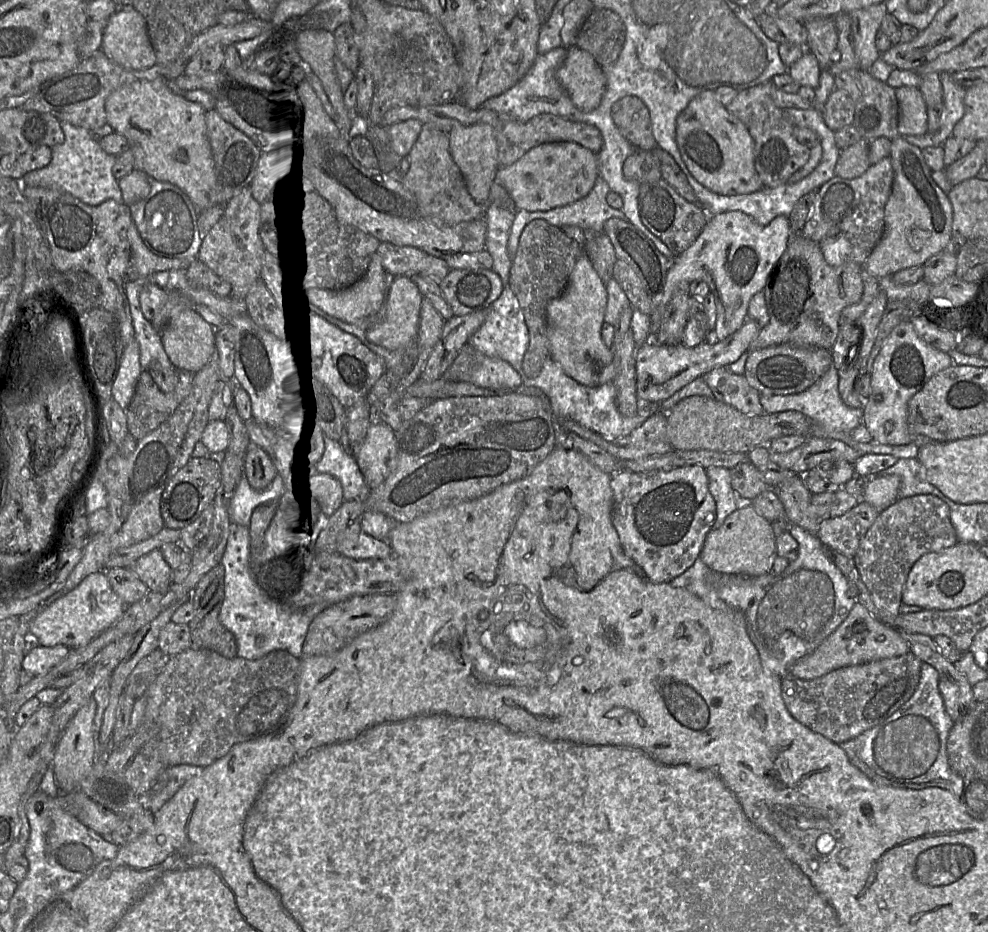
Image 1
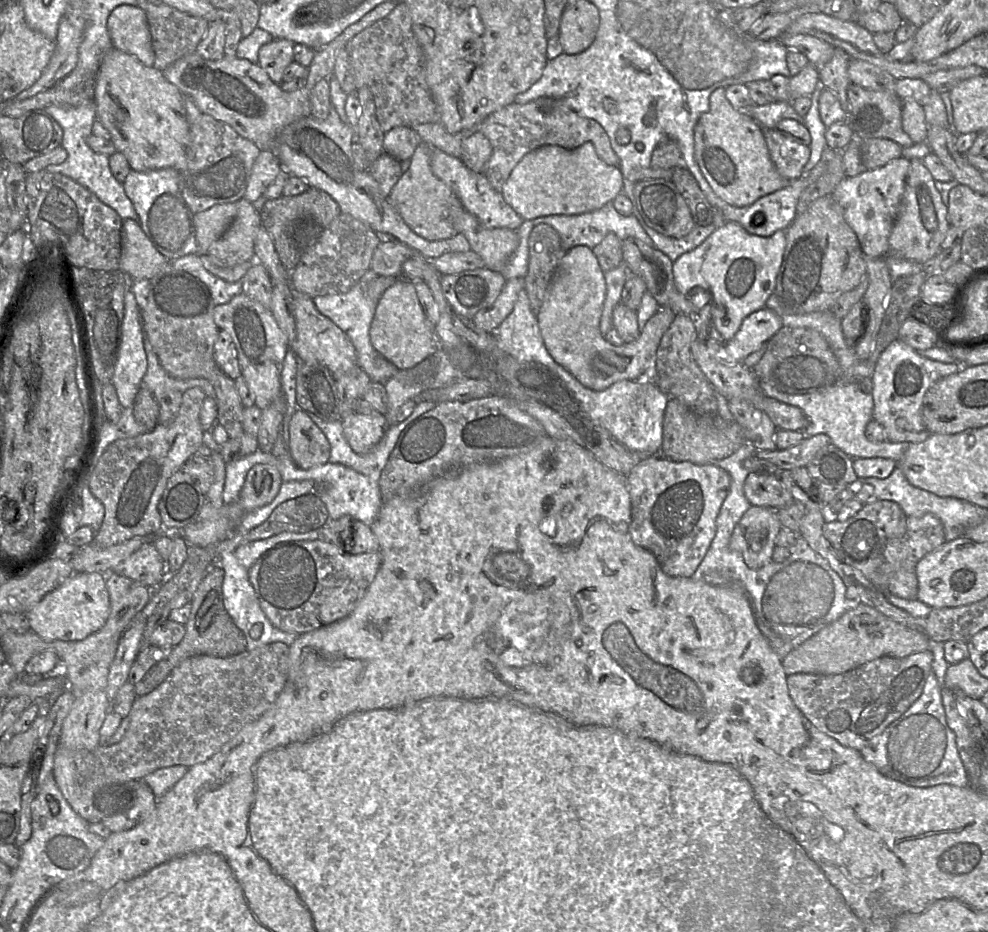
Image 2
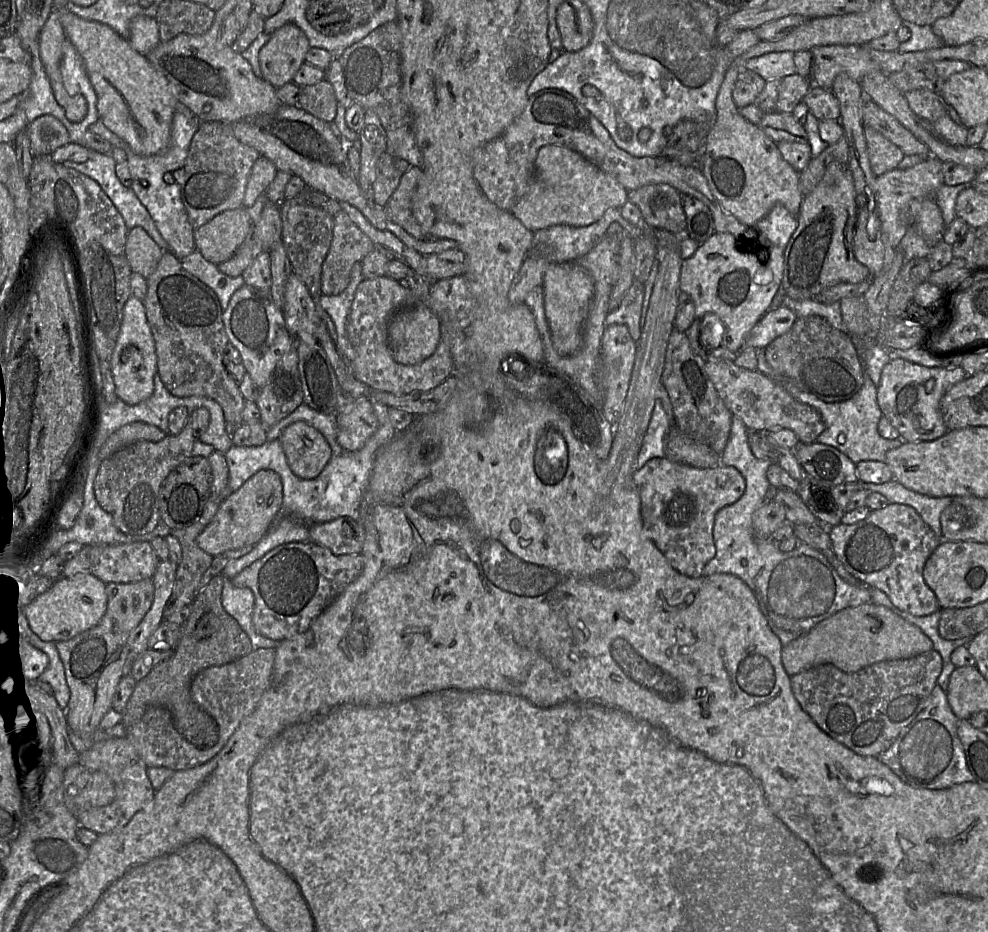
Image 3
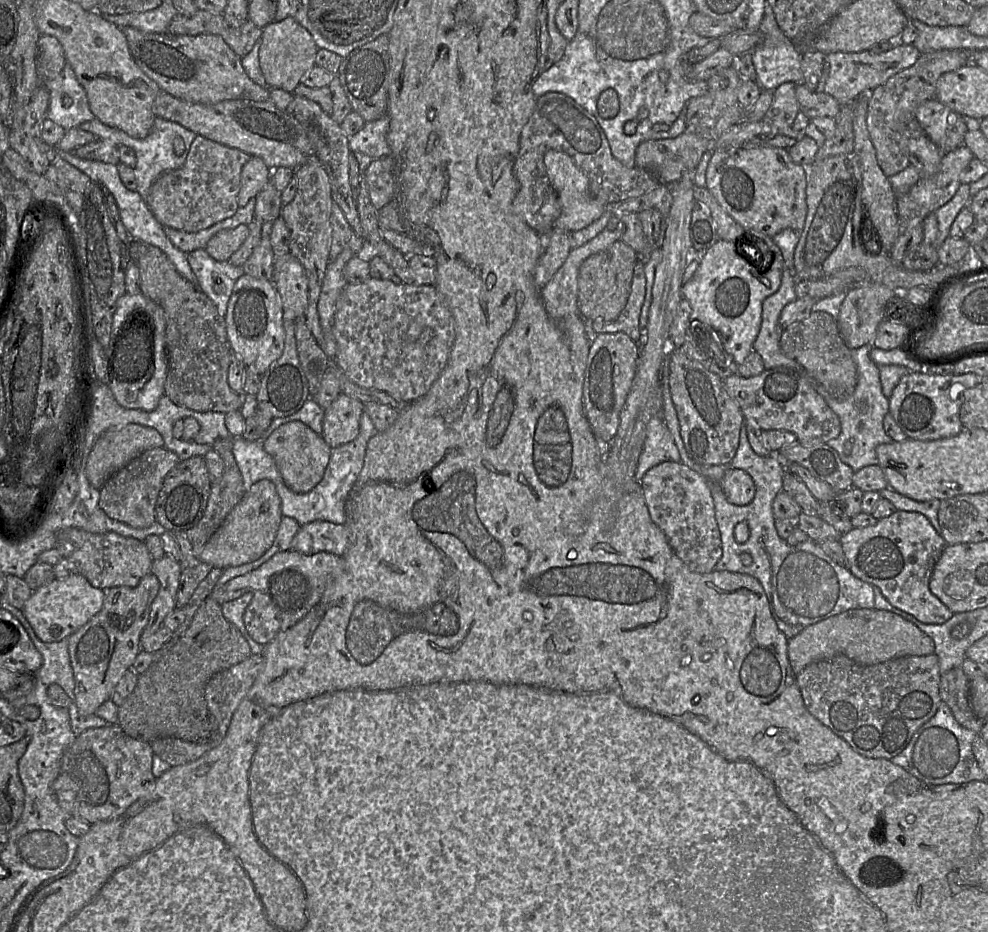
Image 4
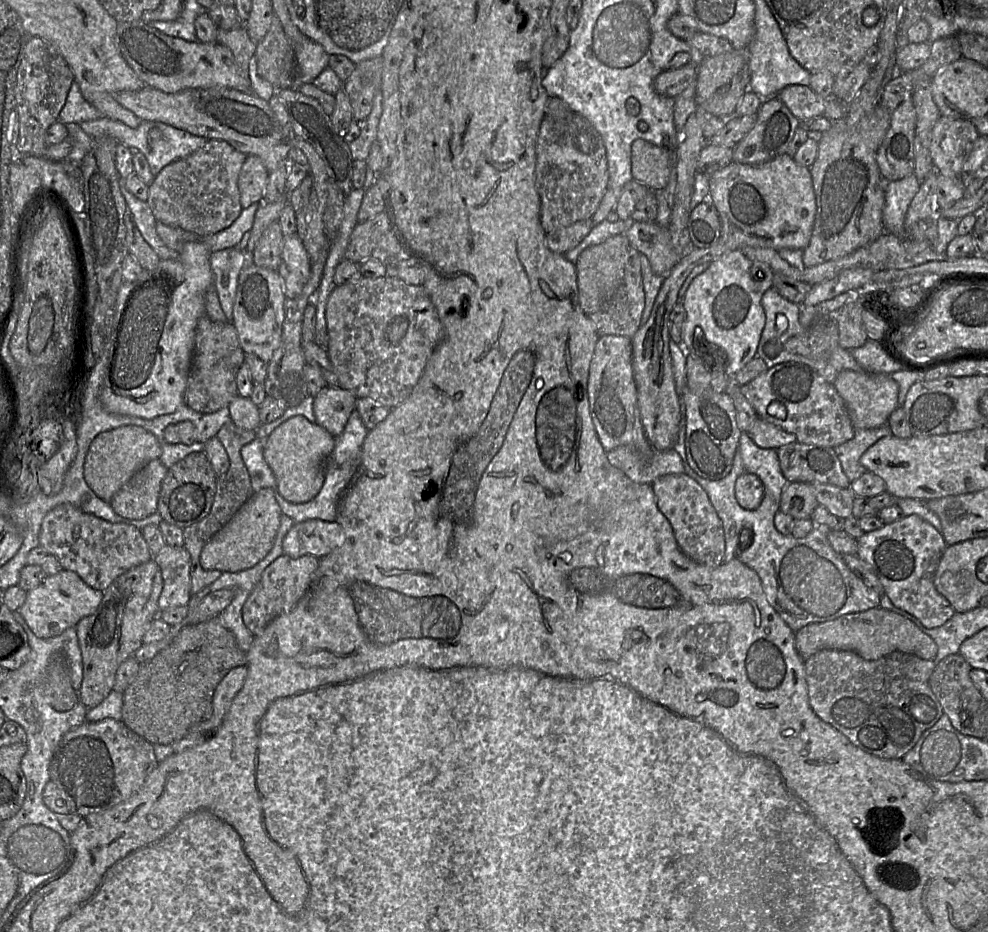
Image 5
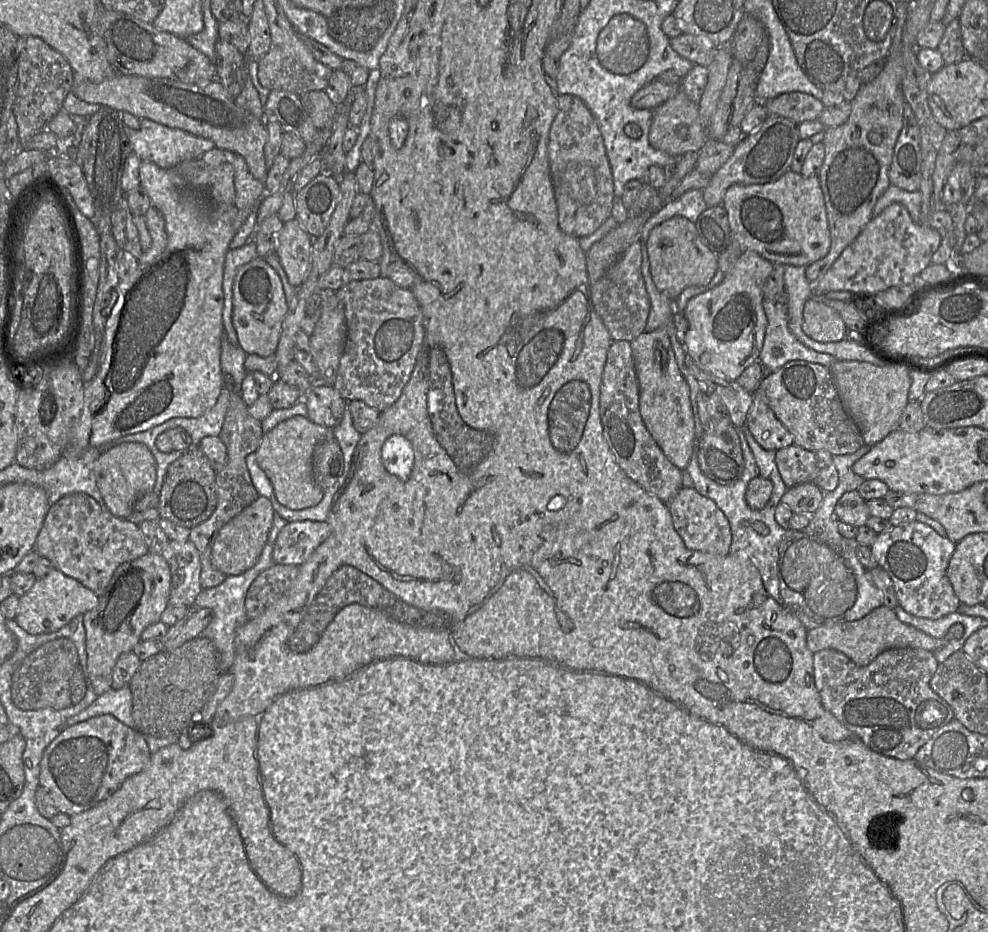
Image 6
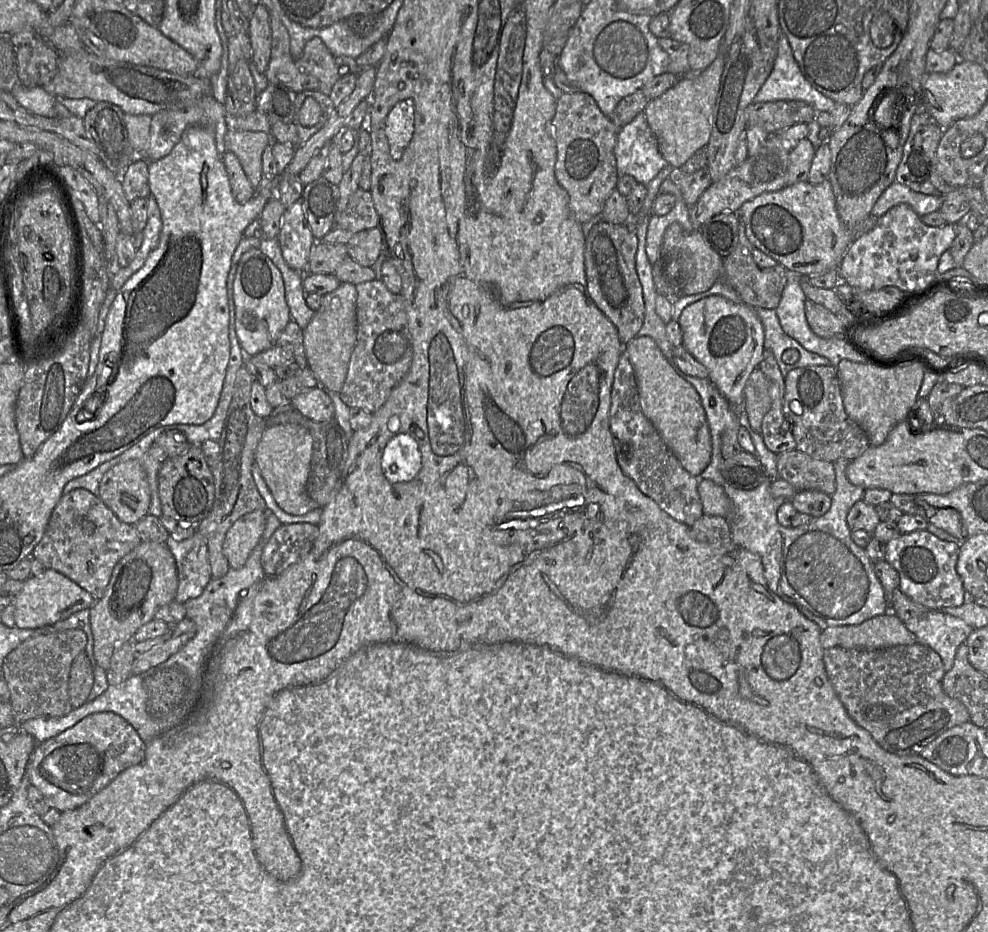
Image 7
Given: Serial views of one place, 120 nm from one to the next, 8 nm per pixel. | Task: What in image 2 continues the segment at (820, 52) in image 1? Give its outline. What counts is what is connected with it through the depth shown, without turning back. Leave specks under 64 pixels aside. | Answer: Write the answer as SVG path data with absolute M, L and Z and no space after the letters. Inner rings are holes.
M837 48L831 60L819 71L821 83L836 94L847 114L849 107L847 88L851 83L848 75L850 60L850 56L843 49Z

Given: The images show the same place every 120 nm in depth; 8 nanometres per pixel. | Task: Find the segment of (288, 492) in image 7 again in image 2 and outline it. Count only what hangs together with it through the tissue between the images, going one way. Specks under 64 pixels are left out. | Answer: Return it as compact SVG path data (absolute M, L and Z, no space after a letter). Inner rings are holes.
M297 409L289 422L289 454L302 469L324 465L329 460L330 444L306 411Z

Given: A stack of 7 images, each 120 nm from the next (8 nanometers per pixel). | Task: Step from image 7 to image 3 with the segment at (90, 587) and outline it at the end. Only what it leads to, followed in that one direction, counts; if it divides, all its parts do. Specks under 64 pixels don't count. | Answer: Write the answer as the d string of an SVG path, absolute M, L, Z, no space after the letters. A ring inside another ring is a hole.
M146 541L119 545L90 545L84 548L88 548L90 573L104 584L133 583L151 579L160 562L150 542Z

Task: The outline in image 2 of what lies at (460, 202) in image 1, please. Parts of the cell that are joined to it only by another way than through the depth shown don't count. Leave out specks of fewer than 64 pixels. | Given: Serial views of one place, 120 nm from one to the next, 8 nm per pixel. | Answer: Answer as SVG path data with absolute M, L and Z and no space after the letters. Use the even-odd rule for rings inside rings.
M421 142L410 158L410 168L393 187L388 200L400 214L409 228L420 237L429 241L445 240L457 234L449 221L449 208L453 197L459 199L454 191L431 169L431 153L434 146Z

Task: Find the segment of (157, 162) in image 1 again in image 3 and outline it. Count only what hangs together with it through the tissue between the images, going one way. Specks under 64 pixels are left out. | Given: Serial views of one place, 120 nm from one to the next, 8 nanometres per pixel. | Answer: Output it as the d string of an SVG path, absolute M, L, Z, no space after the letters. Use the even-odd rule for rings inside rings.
M65 7L54 10L59 13L66 37L84 62L86 73L96 92L98 115L104 125L122 138L137 155L150 156L164 151L171 141L173 116L179 103L166 77L150 64L145 55L136 51L127 39L121 37L110 26L85 20Z

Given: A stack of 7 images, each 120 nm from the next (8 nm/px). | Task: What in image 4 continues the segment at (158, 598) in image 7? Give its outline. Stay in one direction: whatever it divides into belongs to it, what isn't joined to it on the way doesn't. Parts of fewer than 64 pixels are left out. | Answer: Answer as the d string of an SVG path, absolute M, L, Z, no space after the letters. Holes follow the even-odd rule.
M149 573L136 586L107 589L102 609L68 637L69 657L75 679L74 703L81 715L94 714L105 701L111 699L124 673L132 669L141 650L140 638L159 587L157 577Z

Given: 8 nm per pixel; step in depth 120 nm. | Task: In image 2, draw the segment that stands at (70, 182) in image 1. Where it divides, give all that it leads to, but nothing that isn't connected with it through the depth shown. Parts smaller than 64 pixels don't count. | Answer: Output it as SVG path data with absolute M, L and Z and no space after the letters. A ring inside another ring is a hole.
M95 101L87 102L77 107L51 105L44 110L62 127L63 139L60 146L68 153L63 163L49 165L45 169L51 173L68 176L83 185L103 203L113 208L123 220L133 219L139 221L139 216L132 201L125 193L123 184L113 176L110 170L110 156L94 152L87 144L86 140L92 134L92 126L97 119Z

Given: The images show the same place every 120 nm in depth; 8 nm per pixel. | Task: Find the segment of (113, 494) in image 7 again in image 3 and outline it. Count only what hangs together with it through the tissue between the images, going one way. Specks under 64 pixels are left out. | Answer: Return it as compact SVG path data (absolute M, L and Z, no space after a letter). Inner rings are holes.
M132 422L111 434L101 447L98 456L102 462L126 446L141 440L158 442L164 439L166 435L165 432L154 425Z

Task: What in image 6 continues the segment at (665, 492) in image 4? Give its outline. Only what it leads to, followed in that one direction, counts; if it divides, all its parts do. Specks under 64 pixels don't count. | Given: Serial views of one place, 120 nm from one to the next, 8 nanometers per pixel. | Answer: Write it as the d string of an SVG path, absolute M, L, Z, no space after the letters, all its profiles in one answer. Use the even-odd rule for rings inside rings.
M682 487L667 503L672 523L686 548L725 556L730 552L731 530L723 512L709 498L698 493L694 487Z

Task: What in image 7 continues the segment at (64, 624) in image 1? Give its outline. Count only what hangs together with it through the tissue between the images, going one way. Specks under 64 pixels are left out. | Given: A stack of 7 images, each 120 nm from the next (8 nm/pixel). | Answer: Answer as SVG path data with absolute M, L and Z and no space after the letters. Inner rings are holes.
M45 569L40 576L30 576L24 582L21 592L13 599L15 626L21 629L34 629L51 625L78 611L90 609L95 601L94 596L62 573Z

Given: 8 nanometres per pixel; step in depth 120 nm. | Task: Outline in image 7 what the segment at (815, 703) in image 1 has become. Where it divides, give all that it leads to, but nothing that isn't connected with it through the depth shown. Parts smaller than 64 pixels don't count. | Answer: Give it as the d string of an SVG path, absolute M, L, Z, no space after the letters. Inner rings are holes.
M913 643L908 645L888 646L873 650L864 649L848 649L842 647L832 647L824 649L823 662L830 683L832 684L837 696L843 703L850 717L863 729L867 730L873 739L886 751L899 755L919 755L921 751L935 738L943 732L956 726L970 721L970 715L967 708L959 700L949 696L942 687L942 680L946 670L940 655L931 647L921 643Z

